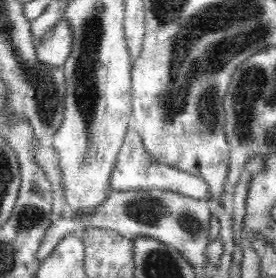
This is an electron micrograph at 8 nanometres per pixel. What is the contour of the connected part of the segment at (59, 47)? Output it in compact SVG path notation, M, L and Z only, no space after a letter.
M66 17L61 18L39 42L36 48L38 59L54 68L62 67L72 52L74 42L72 27L66 21Z

